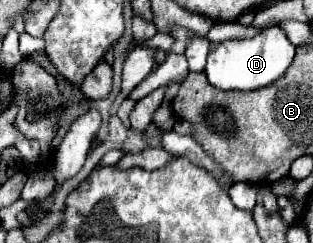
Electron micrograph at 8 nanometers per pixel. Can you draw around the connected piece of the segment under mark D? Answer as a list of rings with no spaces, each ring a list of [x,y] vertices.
[[[266,28],[262,34],[248,40],[228,40],[208,54],[204,74],[218,90],[258,90],[276,82],[292,64],[296,48],[288,36],[278,28]]]

